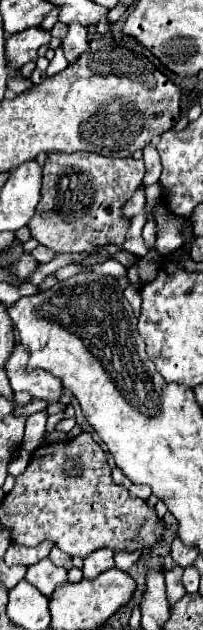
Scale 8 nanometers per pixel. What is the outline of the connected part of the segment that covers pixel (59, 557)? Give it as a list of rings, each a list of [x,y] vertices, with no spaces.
[[[57,546],[51,550],[49,558],[51,558],[57,566],[61,566],[61,568],[67,568],[67,570],[71,570],[71,568],[73,568],[73,564],[71,564],[71,556],[67,556],[65,552],[61,552]]]

